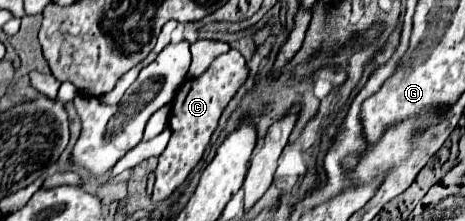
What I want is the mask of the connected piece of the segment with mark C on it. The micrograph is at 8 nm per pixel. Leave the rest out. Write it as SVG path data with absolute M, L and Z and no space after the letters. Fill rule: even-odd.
M230 50L218 56L202 76L186 80L180 86L172 102L170 120L168 120L168 128L172 130L172 136L164 152L158 156L158 165L154 172L156 184L154 184L154 192L151 196L154 202L168 198L186 180L186 176L190 174L190 170L196 166L202 152L206 150L222 110L226 108L230 98L236 94L236 90L244 84L246 76L248 76L246 60L238 50Z

